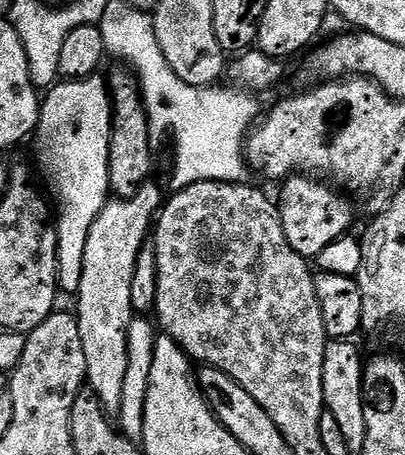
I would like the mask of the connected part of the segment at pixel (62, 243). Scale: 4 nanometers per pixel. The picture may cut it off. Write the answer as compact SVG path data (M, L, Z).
M93 75L83 77L77 81L67 79L61 80L47 90L40 107L40 121L36 125L34 142L36 141L36 161L40 164L40 173L44 176L44 181L48 184L47 192L52 192L51 200L54 202L54 220L56 222L56 234L58 235L58 271L56 272L56 283L61 294L69 293L75 295L80 292L82 283L82 259L86 255L86 239L90 239L90 227L94 227L94 219L104 210L105 205L110 200L110 190L108 187L108 164L110 163L110 139L112 138L112 94L108 91L108 82L103 76Z

